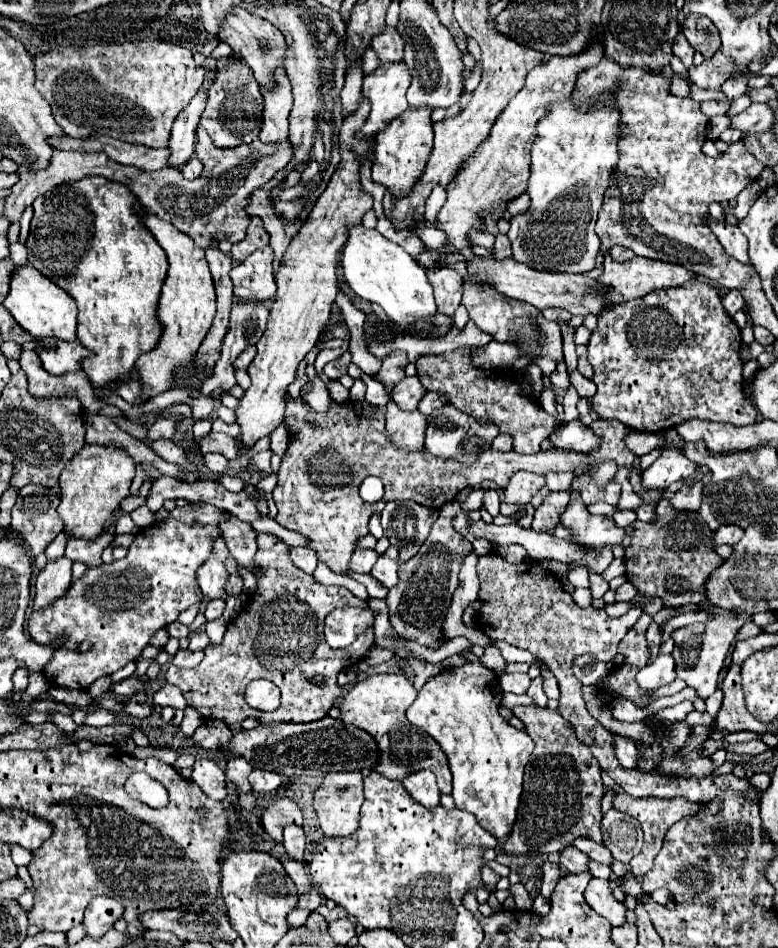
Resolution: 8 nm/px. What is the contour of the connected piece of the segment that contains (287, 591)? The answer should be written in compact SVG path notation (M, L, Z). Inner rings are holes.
M266 533L258 535L258 551L256 551L256 559L252 563L256 563L256 569L258 569L254 599L252 599L252 603L248 603L244 607L244 611L234 621L228 623L222 645L208 647L204 651L206 655L202 659L202 663L194 669L180 669L176 665L170 665L168 673L166 673L166 681L180 687L186 701L196 711L200 711L204 719L214 717L214 719L224 721L226 725L242 723L248 717L256 717L260 721L260 725L318 721L318 719L328 715L328 711L336 705L338 699L342 699L342 687L336 683L338 673L342 669L346 669L348 665L358 663L366 655L366 651L374 645L374 627L368 627L368 631L364 631L364 645L360 645L360 641L358 641L358 643L354 643L354 651L334 651L332 647L328 647L328 643L324 639L324 619L332 609L338 609L338 607L362 607L362 609L366 609L368 603L360 601L358 597L354 597L344 587L326 587L326 585L316 583L312 575L306 575L304 571L300 571L298 567L292 565L288 545L282 543L274 535L266 535ZM316 673L324 675L324 679L326 679L324 687L312 687L310 685L308 679ZM252 679L268 679L268 681L276 683L276 687L280 689L280 707L276 711L264 713L264 711L252 709L244 701L246 685Z

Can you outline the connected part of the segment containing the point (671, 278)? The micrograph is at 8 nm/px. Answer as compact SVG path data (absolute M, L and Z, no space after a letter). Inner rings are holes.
M606 255L604 273L602 273L600 281L610 287L612 303L624 303L624 301L630 301L630 299L644 297L644 295L648 295L650 291L656 291L656 289L670 289L670 287L682 285L692 277L696 277L694 271L690 271L690 269L686 269L682 265L676 265L676 263L654 261L654 259L646 259L646 257L634 257L630 261L618 263L610 255Z

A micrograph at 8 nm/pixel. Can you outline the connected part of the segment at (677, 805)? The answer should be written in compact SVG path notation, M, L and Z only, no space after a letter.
M612 789L612 807L618 809L618 811L622 811L622 813L626 813L626 815L630 815L630 817L634 817L634 819L640 823L640 827L642 827L642 831L644 831L644 847L642 847L642 851L630 861L630 865L632 865L632 873L634 873L634 875L646 875L646 873L652 869L654 857L660 853L660 847L664 845L664 835L666 835L666 831L668 831L676 821L680 821L680 819L684 819L684 817L696 815L702 805L700 805L700 803L692 803L692 801L688 801L688 799L684 799L684 797L676 797L676 799L652 799L652 797L650 797L650 799L636 799L636 797L628 795L626 791Z

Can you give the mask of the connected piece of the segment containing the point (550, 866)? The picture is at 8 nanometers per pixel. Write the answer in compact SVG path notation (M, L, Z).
M544 863L544 873L542 873L542 885L540 885L540 895L544 899L550 899L550 893L554 891L558 879L560 879L560 869L556 863Z

